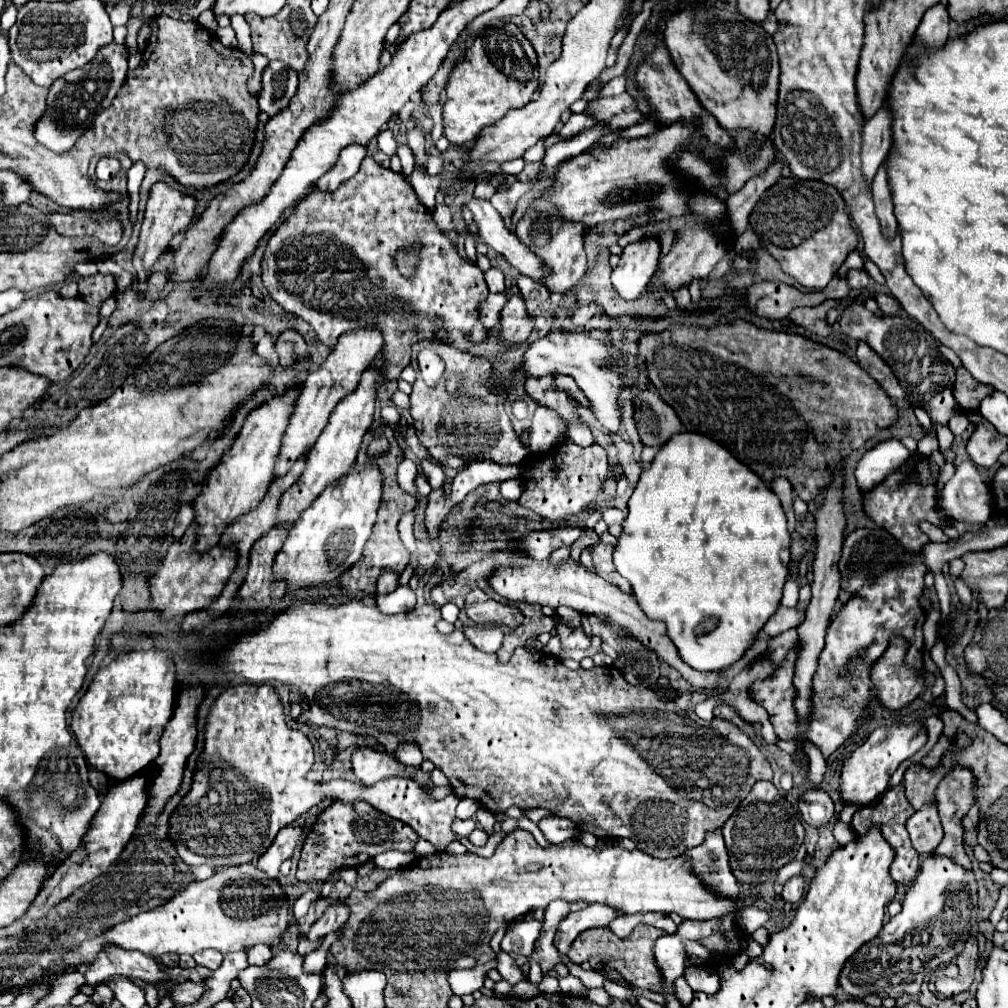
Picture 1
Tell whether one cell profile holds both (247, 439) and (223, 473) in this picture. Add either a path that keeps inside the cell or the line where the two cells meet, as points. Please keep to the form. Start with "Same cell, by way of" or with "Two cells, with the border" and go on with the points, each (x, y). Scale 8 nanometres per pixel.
Same cell, by way of (244, 463), (226, 478)

